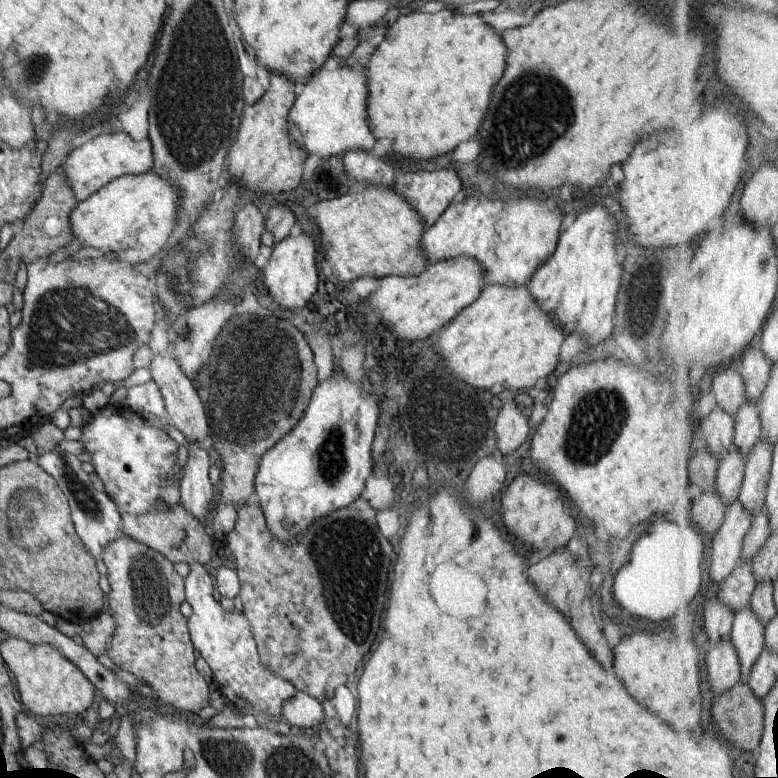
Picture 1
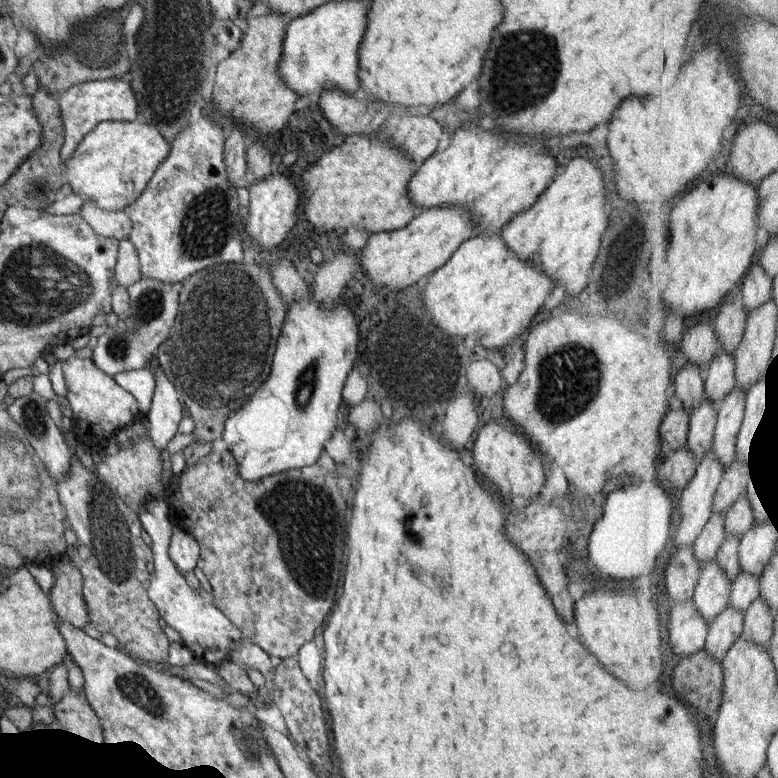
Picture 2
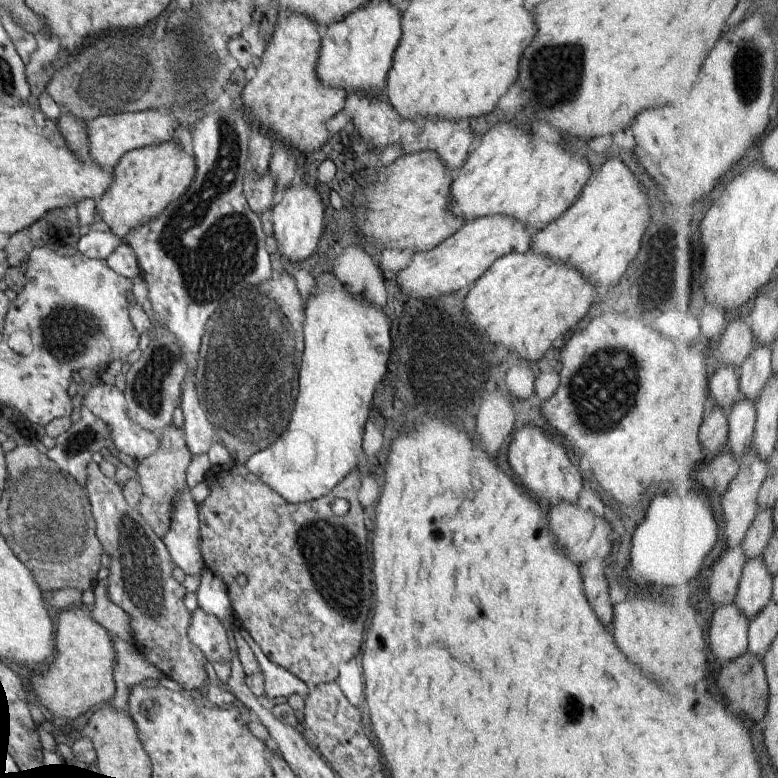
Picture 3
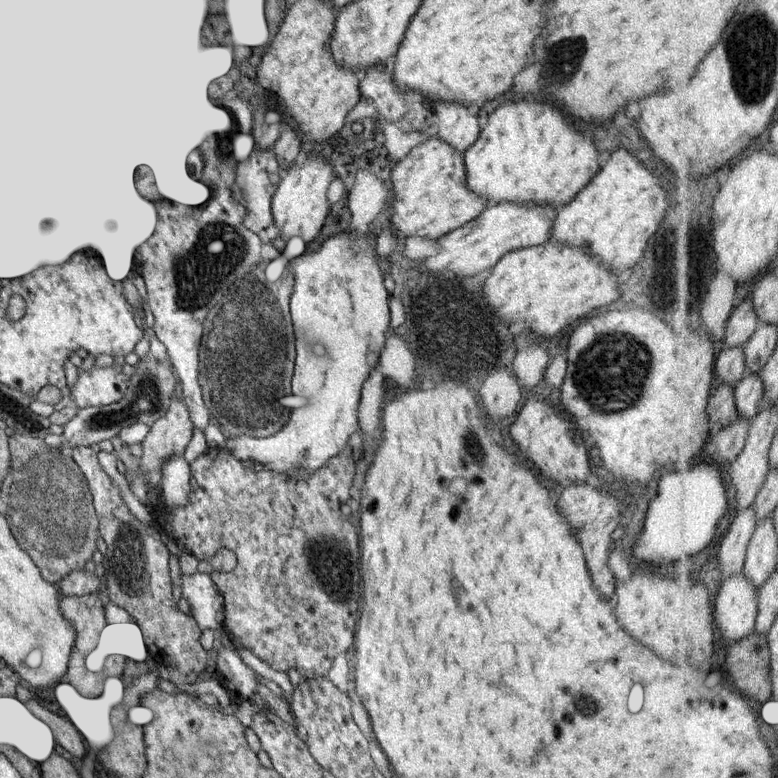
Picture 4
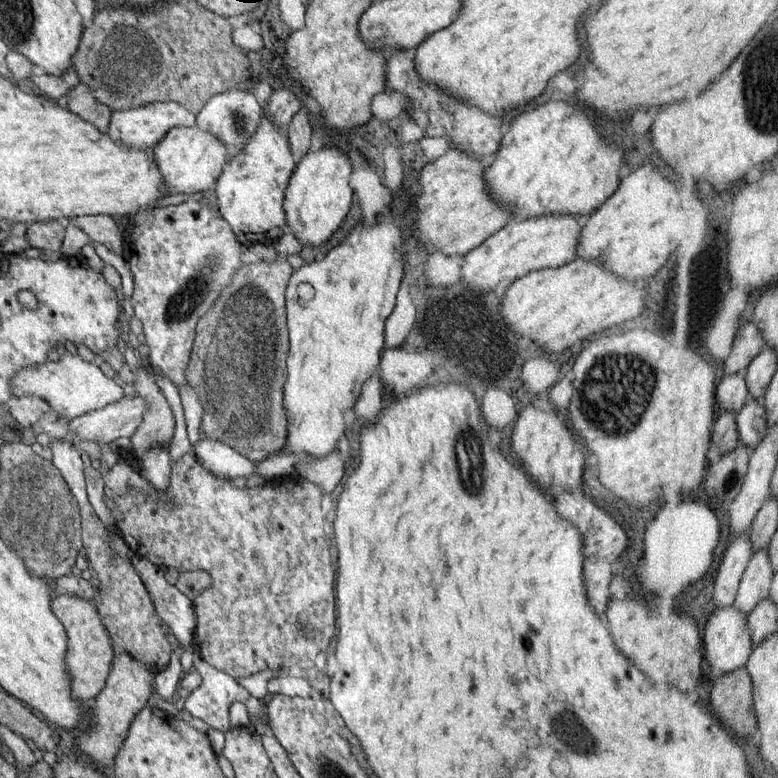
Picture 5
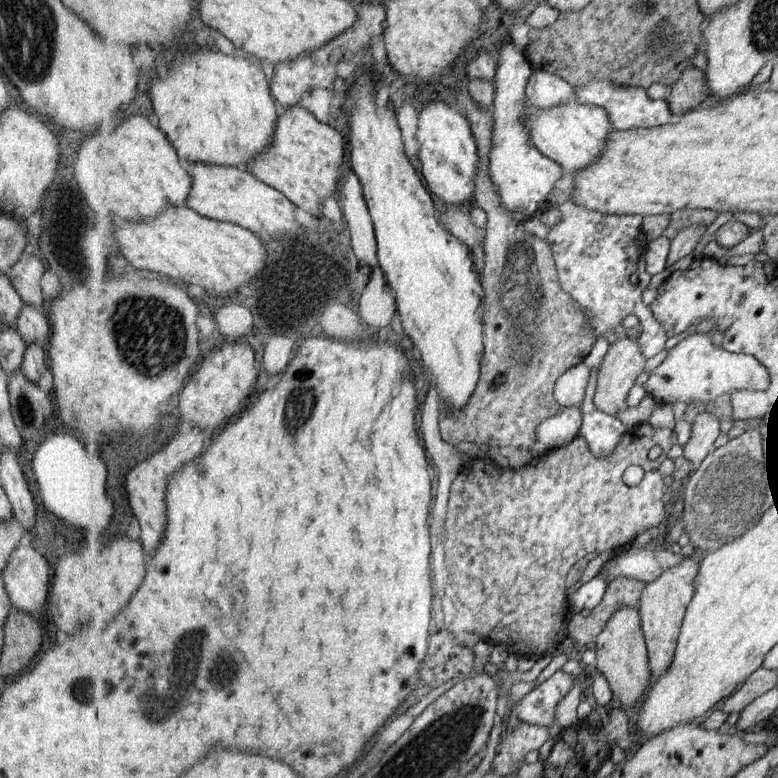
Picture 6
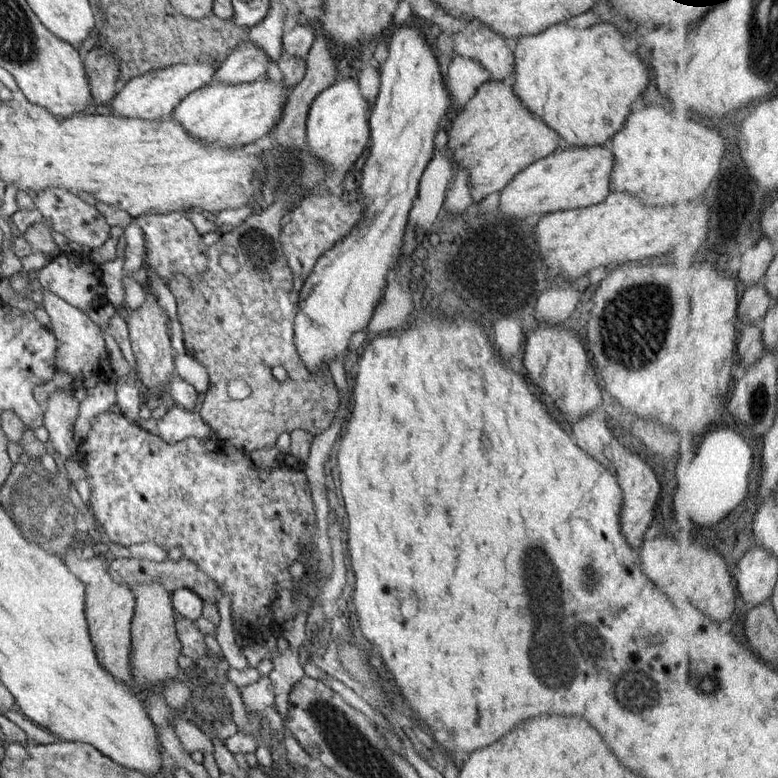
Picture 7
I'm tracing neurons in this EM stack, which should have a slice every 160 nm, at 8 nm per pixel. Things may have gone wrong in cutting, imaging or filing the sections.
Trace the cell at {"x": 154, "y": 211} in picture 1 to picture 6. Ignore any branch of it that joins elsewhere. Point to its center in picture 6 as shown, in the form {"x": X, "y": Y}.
{"x": 572, "y": 135}

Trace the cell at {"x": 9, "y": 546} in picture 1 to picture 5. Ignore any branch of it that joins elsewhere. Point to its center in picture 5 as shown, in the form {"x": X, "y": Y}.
{"x": 31, "y": 505}

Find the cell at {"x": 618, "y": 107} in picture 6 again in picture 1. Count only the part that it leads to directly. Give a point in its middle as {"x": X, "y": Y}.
{"x": 90, "y": 167}

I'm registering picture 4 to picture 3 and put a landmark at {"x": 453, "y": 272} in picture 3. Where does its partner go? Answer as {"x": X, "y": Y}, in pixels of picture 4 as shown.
{"x": 455, "y": 271}

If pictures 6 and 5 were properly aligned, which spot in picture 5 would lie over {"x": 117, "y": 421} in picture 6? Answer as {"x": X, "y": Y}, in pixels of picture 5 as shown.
{"x": 649, "y": 466}

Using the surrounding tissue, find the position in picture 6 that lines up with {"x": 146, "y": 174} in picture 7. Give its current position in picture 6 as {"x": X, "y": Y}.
{"x": 626, "y": 175}

